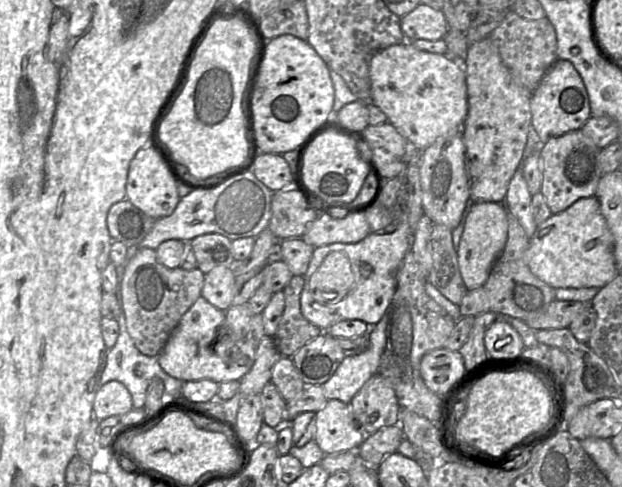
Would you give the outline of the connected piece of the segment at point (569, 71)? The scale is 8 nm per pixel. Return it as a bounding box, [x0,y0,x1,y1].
[531,58,592,143]

